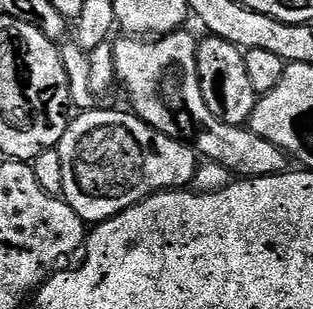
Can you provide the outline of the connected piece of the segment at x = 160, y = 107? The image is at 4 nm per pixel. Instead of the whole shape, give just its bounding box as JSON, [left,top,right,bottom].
[113,30,288,178]

